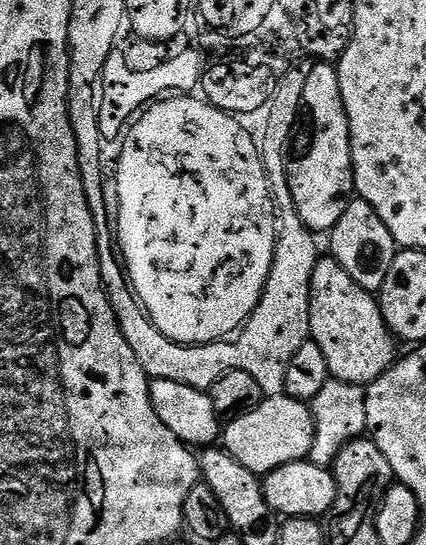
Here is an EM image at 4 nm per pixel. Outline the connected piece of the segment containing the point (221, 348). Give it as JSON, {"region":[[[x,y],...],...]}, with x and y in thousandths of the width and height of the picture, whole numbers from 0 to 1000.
{"region":[[[683,409],[674,424],[669,418],[655,429],[643,484],[634,495],[634,512],[615,532],[615,550],[596,576],[577,587],[563,613],[549,624],[512,624],[472,633],[413,629],[385,618],[385,611],[366,604],[366,596],[324,554],[279,455],[268,450],[232,451],[239,516],[249,539],[258,545],[268,580],[291,611],[291,622],[300,626],[300,633],[310,633],[310,648],[319,648],[319,662],[329,662],[338,684],[352,695],[392,695],[491,719],[502,703],[526,692],[526,684],[563,681],[587,684],[608,701],[617,727],[643,730],[669,723],[667,697],[681,662],[704,635],[728,622],[728,517],[751,473],[746,446],[737,440],[744,439],[739,426],[725,424],[711,409]]]}

